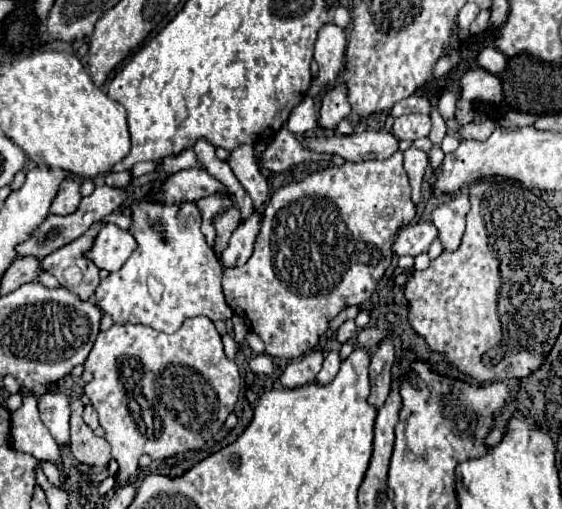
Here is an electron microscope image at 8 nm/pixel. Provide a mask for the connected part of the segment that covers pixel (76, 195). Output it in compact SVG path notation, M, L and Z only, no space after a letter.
M67 177L61 185L59 191L55 195L55 199L51 201L51 213L53 215L69 215L73 213L73 209L77 209L81 201L81 193L79 193L79 183L73 181L71 177Z

